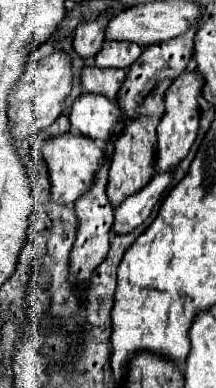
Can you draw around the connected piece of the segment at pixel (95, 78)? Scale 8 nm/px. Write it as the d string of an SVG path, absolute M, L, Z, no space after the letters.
M85 67L81 73L81 87L87 93L101 93L107 99L115 101L121 83L125 81L123 69L99 69L99 67Z

